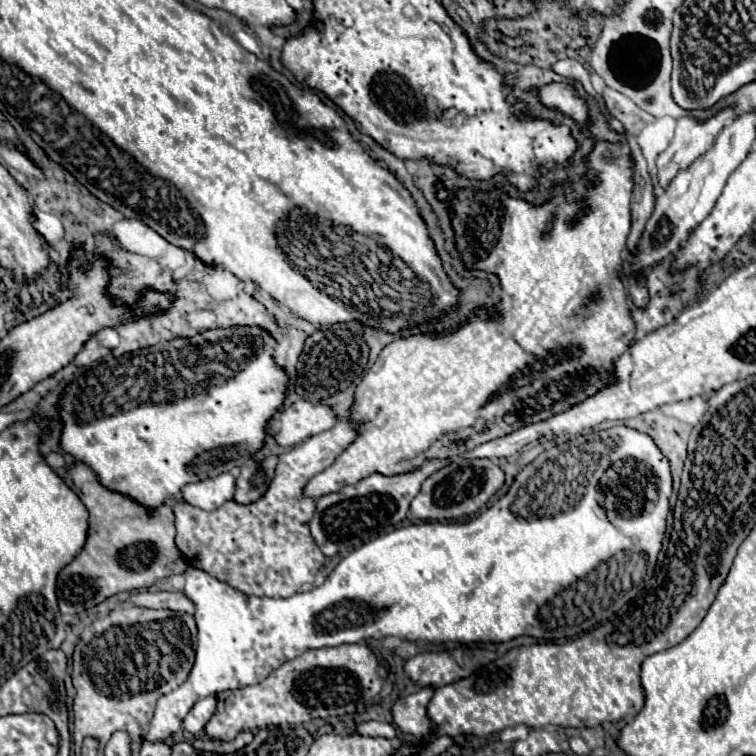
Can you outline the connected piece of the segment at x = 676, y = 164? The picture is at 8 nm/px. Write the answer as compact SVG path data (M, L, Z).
M733 106L723 108L721 112L717 112L715 116L707 118L707 120L695 120L693 116L683 116L683 118L679 118L677 128L675 128L675 136L673 136L669 148L667 148L665 152L661 152L659 158L657 158L657 178L659 178L659 182L661 182L661 184L669 184L669 182L673 180L673 176L675 176L681 168L687 168L693 160L697 160L701 154L705 154L705 152L713 146L713 142L715 142L715 138L719 136L719 132L721 132L727 124L731 124L733 118L735 118L735 108L733 108Z

